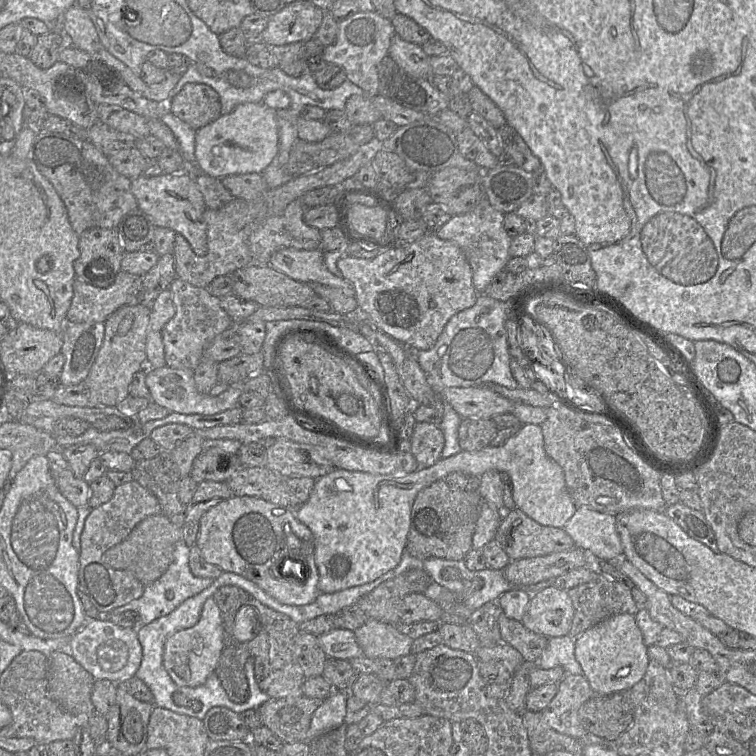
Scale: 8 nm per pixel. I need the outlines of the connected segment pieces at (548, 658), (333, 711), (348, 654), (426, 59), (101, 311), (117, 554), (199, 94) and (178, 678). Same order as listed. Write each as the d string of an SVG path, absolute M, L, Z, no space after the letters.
M569 635L549 638L548 645L540 656L537 666L543 670L561 666L565 671L565 676L584 675L575 657L575 639Z
M334 690L314 712L305 742L328 733L344 724L349 692Z
M337 628L319 636L318 641L328 658L349 661L363 656L353 631Z
M395 34L391 39L389 56L409 75L416 78L430 78L432 68L430 56L422 46L403 40Z
M120 271L107 288L100 288L76 278L67 323L105 322L124 305L139 301L144 276Z
M162 513L151 515L137 524L120 543L105 554L105 561L116 570L133 574L144 586L160 578L174 559L174 549L183 540L182 528L178 528Z
M195 82L185 84L178 94L173 95L167 110L196 131L222 115L217 91L207 84Z
M210 597L205 601L200 618L193 627L177 631L166 639L163 649L163 665L176 685L197 687L202 685L214 672L221 650L222 621L220 611Z

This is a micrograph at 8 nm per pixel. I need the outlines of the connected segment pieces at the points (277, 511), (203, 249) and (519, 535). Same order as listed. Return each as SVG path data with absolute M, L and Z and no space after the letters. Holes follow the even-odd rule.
M232 496L203 514L196 546L207 563L243 576L282 604L302 607L319 595L313 535L295 518L291 508L256 497ZM287 558L298 559L298 562L280 569Z
M183 171L154 177L141 175L132 179L131 191L137 199L138 208L148 215L157 227L166 227L181 234L197 255L207 254L207 226L203 219L207 207L192 174Z
M519 508L503 514L494 539L511 561L545 556L576 547L563 528L541 525Z

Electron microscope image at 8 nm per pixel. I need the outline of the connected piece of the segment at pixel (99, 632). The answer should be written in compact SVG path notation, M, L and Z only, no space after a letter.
M107 618L88 619L83 627L70 637L67 650L95 680L109 680L113 683L134 676L142 659L142 647L136 630L117 626Z

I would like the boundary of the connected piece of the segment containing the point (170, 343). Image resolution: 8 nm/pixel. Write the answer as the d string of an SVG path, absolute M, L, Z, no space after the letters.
M176 278L170 285L172 300L175 306L175 315L162 329L162 341L166 366L193 372L204 359L204 351L216 336L229 329L234 323L220 304L220 298L212 295L207 288L201 288Z

